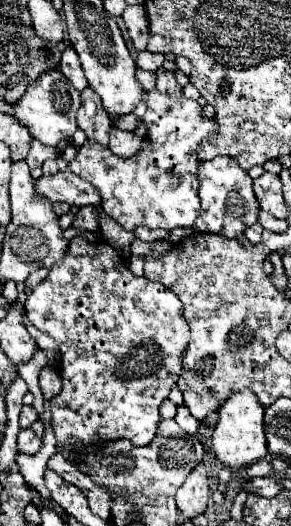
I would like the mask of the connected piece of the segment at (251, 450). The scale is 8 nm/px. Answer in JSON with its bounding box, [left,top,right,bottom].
[211,390,267,470]

